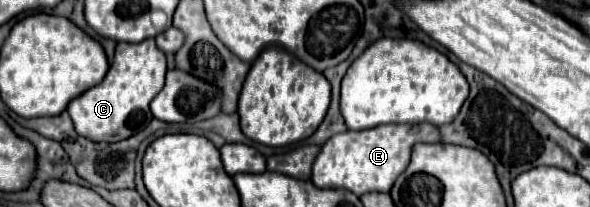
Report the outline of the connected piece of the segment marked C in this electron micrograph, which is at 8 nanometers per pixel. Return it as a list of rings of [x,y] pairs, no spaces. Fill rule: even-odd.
[[[147,39],[135,45],[119,43],[105,79],[67,105],[67,113],[75,125],[75,131],[91,141],[107,143],[123,141],[139,133],[153,119],[149,103],[163,89],[165,71],[167,71],[165,53],[157,49],[155,39]]]

